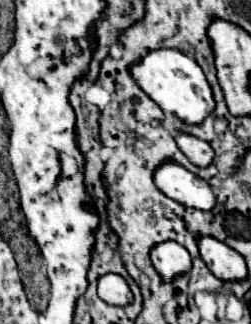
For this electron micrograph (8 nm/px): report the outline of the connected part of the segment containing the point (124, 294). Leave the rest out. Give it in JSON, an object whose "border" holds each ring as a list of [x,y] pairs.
{"border":[[[106,273],[98,281],[97,294],[108,305],[118,305],[118,307],[130,305],[134,301],[130,285],[126,283],[126,279],[122,275],[116,275],[116,273]]]}

